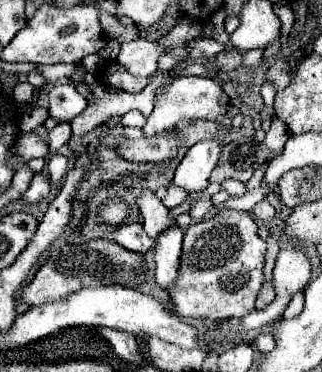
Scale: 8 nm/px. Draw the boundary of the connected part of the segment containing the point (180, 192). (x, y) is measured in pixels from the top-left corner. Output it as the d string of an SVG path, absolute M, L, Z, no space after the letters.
M170 184L166 196L162 198L162 204L164 204L166 208L176 208L176 206L184 204L184 202L188 200L188 196L190 196L190 194L184 192L184 188L176 188L176 184Z

